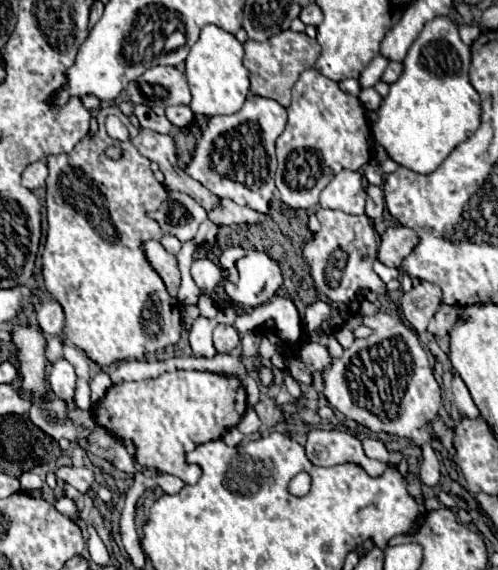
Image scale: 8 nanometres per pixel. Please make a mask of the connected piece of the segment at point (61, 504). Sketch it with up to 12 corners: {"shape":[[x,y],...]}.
{"shape":[[60,495],[52,501],[60,513],[72,521],[80,519],[76,503]]}

